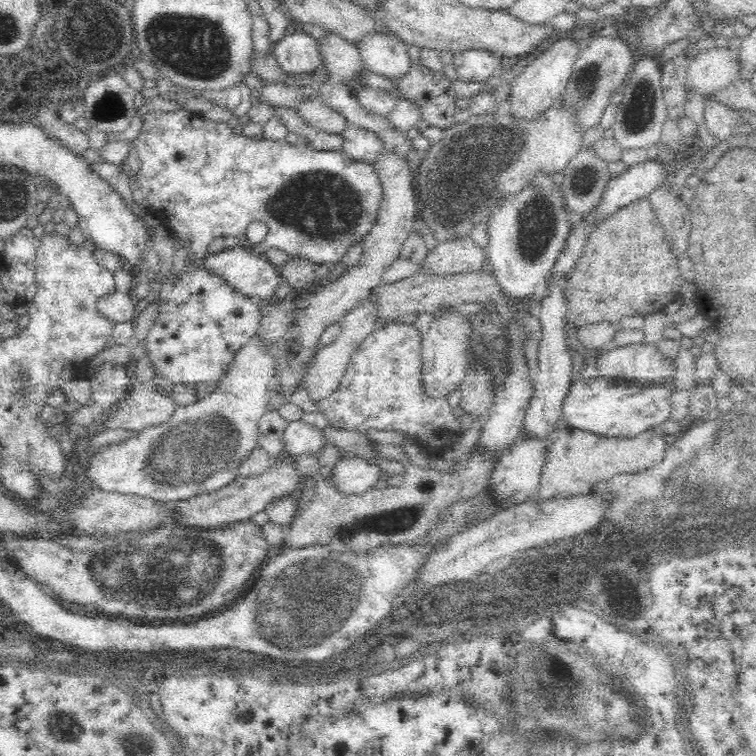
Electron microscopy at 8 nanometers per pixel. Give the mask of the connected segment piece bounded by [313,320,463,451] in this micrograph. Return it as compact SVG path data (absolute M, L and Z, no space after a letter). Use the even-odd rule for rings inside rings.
M401 320L384 322L358 344L358 348L350 354L346 362L342 378L334 390L328 395L314 398L316 412L320 412L332 427L353 430L362 435L370 430L393 430L413 436L411 442L421 448L444 448L452 446L460 440L462 424L459 409L453 409L448 403L446 395L430 395L425 389L421 355L421 335L414 324L405 324Z

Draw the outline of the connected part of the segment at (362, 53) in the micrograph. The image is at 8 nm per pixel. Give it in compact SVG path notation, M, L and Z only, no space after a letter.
M375 27L370 32L364 32L353 44L366 70L387 79L400 78L408 72L411 60L408 46L387 29Z

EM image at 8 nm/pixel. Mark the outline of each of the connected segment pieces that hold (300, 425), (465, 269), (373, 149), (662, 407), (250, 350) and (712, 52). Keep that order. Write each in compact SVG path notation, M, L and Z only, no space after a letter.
M302 420L288 421L282 432L282 450L298 458L301 454L316 452L320 444L325 442L320 429Z
M471 236L437 246L428 252L426 258L426 267L430 267L429 272L436 275L471 273L488 269L485 248L480 247Z
M348 126L341 134L344 151L350 158L367 163L374 163L384 153L385 144L379 134L356 126Z
M578 376L572 386L567 387L566 397L558 408L558 420L565 428L578 429L610 438L634 438L642 431L659 428L659 425L670 417L672 387L653 386L620 386L610 377L608 382L596 382L596 378Z
M254 340L238 352L226 376L216 382L215 389L197 402L177 406L170 418L134 432L118 444L92 447L92 456L82 470L89 486L104 493L118 493L132 497L146 497L165 505L186 500L202 493L214 492L229 485L237 477L242 461L256 447L258 421L267 410L272 392L278 389L276 360L268 353L259 352Z
M721 45L704 51L695 51L687 62L685 90L693 88L702 94L713 94L741 76L739 50Z

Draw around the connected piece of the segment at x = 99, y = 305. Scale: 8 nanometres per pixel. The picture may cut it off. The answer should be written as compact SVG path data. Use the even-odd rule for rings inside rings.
M112 290L106 296L98 296L94 302L96 313L115 323L134 322L137 315L134 306L127 293L116 290Z

